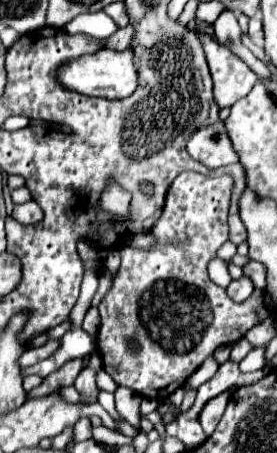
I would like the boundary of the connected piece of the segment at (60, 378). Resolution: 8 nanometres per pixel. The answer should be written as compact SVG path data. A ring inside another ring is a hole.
M75 358L71 362L65 362L63 368L55 370L49 374L47 378L43 378L41 386L37 386L27 393L27 398L43 396L53 392L53 388L61 388L61 386L71 386L79 374L79 370L83 368L83 358Z

